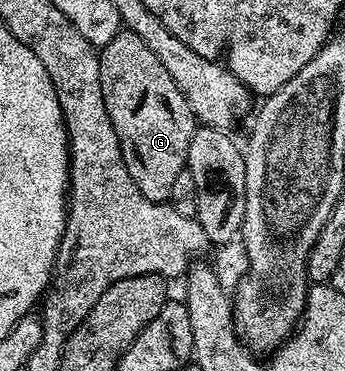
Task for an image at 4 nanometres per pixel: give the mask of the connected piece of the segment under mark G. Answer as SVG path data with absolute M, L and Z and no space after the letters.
M128 28L119 29L108 44L101 46L98 62L100 91L104 91L104 107L108 107L108 119L112 119L112 127L116 127L120 151L124 155L124 167L128 167L128 175L132 175L132 183L140 187L140 195L144 195L144 199L169 202L172 182L176 175L180 175L180 171L186 168L188 143L196 128L194 113L188 99L184 99L184 91L176 87L176 79L168 75L164 63L156 59L156 55L144 44L144 39L140 39L140 35Z

